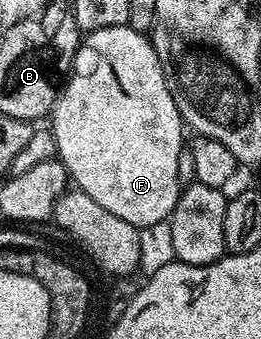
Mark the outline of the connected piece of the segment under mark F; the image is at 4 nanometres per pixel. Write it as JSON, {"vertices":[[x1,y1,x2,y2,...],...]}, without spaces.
{"vertices":[[124,27,90,31,81,40,73,58,72,74,64,80,51,112,51,130,60,159,76,190,87,193,127,225,142,228,166,222,172,215,183,188,179,183,179,151,183,146,183,122,167,89,159,57,148,34]]}

